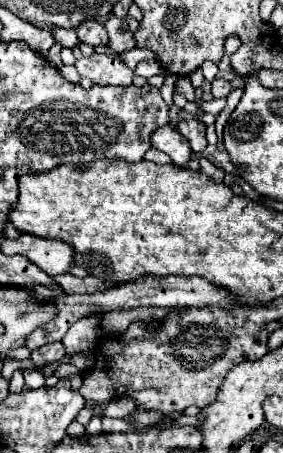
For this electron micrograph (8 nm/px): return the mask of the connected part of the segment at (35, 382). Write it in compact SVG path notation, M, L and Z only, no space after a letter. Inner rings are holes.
M25 369L25 371L23 371L23 377L25 377L25 385L27 385L29 389L39 389L39 387L45 385L45 377L43 377L39 371L29 371L29 369Z

